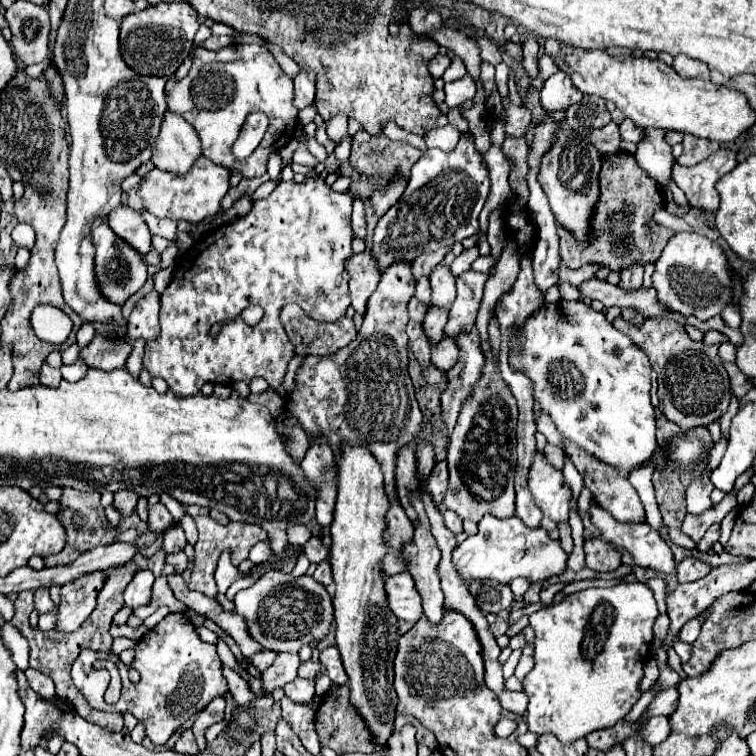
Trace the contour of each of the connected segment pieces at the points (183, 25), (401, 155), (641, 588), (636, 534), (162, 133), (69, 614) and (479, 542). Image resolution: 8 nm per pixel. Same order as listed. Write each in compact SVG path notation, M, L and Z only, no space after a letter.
M187 3L149 5L121 21L121 57L139 75L171 77L193 49L193 35L199 29L199 17Z
M359 131L353 135L349 161L359 173L375 175L377 187L381 187L381 181L389 177L389 169L401 169L405 175L409 175L419 157L421 151L405 141L389 141L383 135L375 137L367 131Z
M621 583L611 589L585 589L567 595L565 601L555 607L529 615L529 625L535 631L535 667L523 679L525 695L529 697L529 731L537 735L553 733L561 743L569 743L621 721L641 697L639 681L643 679L643 665L649 659L653 641L651 627L657 615L653 591L643 583Z
M595 501L589 507L591 523L601 531L601 535L619 547L625 547L637 565L657 569L665 575L673 575L673 553L669 545L653 531L647 523L623 523L601 509Z
M167 109L159 129L159 137L155 141L151 161L159 169L185 173L199 155L201 155L201 141L193 131L193 127L181 115Z
M95 571L83 575L71 583L61 585L61 605L57 607L57 629L73 631L77 629L95 609L97 593L105 585L105 571Z
M485 515L479 521L479 533L467 537L455 551L453 563L465 581L469 579L495 579L509 583L517 577L527 577L531 583L559 575L565 571L567 553L561 549L559 541L549 539L545 529L525 529L517 515L499 519Z

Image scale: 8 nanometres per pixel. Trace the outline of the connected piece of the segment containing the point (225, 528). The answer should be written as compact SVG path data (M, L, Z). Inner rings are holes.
M195 517L195 523L197 523L197 529L199 529L199 539L195 543L195 567L193 567L193 573L191 573L189 589L195 589L195 591L199 591L207 597L217 597L217 585L215 585L213 571L217 567L217 559L223 553L223 549L233 549L231 551L233 565L239 565L243 559L249 557L249 551L255 543L267 539L267 533L259 525L247 525L247 523L219 525L209 517Z

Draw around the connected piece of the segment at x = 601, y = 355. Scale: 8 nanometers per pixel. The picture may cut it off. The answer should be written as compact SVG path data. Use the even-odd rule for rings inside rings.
M581 301L573 303L573 317L559 313L559 303L545 305L529 317L525 333L521 333L521 349L513 353L513 369L519 369L533 381L535 401L541 403L541 409L547 411L557 425L559 433L583 449L587 449L599 461L615 467L625 477L645 465L655 449L655 411L651 407L649 389L651 389L651 365L645 353L633 345L633 341L617 331L603 313L585 307Z

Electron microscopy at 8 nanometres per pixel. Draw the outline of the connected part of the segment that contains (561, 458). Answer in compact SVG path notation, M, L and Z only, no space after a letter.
M547 445L545 447L545 457L547 457L547 463L553 465L555 469L563 469L563 463L565 463L565 455L561 451L561 447L555 447L555 445Z

